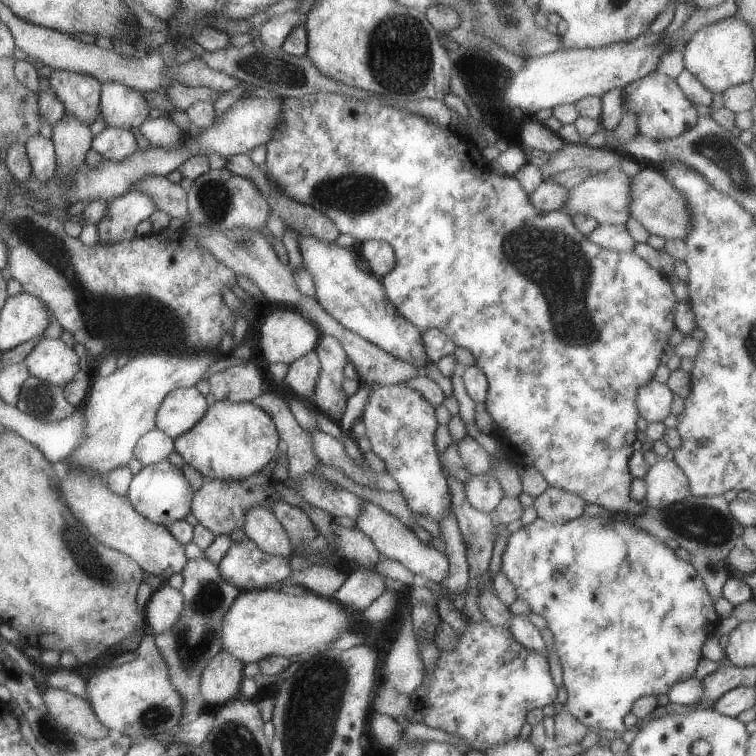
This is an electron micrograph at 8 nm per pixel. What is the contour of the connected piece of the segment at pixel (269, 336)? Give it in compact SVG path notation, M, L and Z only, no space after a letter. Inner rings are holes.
M292 307L272 308L268 316L264 316L262 324L258 328L260 332L260 350L266 362L292 364L304 354L314 351L318 346L321 338L320 332L310 319L302 316L298 310L293 310Z

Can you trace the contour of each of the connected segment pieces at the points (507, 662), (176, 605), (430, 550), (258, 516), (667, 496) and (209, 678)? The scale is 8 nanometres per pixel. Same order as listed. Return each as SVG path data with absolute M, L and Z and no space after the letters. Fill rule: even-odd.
M488 620L469 622L458 634L456 650L440 649L434 668L424 674L428 692L419 707L424 707L424 724L443 728L460 736L471 749L488 750L492 744L506 742L521 733L526 712L542 709L557 699L556 684L549 659L526 650L509 628L494 626Z
M167 582L152 592L144 608L145 617L154 635L170 630L184 610L184 597L181 590L170 587Z
M360 498L360 502L362 502L362 512L360 512L360 516L357 518L357 528L372 539L376 550L382 556L386 556L390 560L398 560L410 572L426 576L427 580L440 583L444 582L444 578L448 578L450 563L445 554L436 550L432 545L424 544L414 531L408 529L398 517L392 515L379 505L362 500L362 498Z
M258 504L252 510L248 510L243 530L246 536L266 554L284 558L293 554L290 537L274 516L272 509Z
M665 457L649 465L643 479L647 486L646 501L652 508L670 508L672 504L692 496L686 474L676 461L666 460Z
M221 650L206 666L200 682L203 701L222 706L241 696L240 687L244 678L244 665L228 650Z

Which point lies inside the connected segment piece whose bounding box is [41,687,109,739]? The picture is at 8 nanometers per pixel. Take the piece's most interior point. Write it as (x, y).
(75, 714)

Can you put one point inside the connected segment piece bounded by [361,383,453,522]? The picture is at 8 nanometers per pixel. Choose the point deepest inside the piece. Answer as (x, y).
(400, 423)

